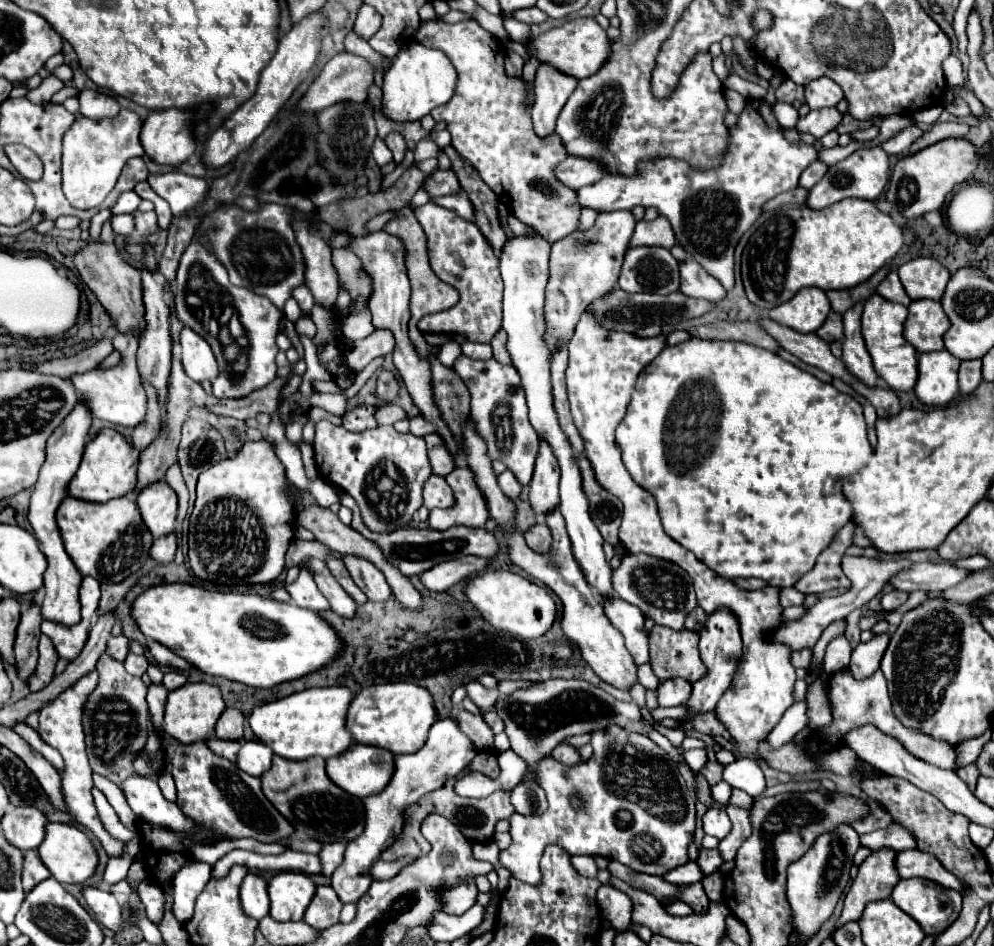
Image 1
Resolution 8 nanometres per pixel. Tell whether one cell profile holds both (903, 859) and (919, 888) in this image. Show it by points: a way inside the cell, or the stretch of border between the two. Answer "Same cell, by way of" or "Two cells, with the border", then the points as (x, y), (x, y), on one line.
Two cells, with the border (901, 879), (919, 877), (925, 878), (926, 880), (938, 883), (940, 886), (952, 890), (957, 890), (961, 895), (963, 895)

